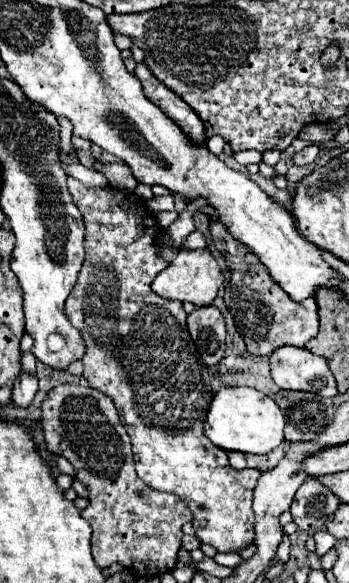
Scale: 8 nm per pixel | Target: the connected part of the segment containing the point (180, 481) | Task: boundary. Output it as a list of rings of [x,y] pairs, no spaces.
[[[68,178],[68,190],[72,202],[82,212],[86,228],[86,260],[64,306],[66,318],[80,330],[86,344],[86,354],[82,356],[84,378],[92,388],[102,390],[114,400],[132,440],[136,472],[142,482],[158,492],[172,492],[188,504],[200,542],[214,546],[218,552],[240,552],[256,538],[252,490],[260,478],[260,470],[234,470],[228,464],[226,452],[216,448],[204,434],[204,420],[214,398],[208,366],[204,366],[188,334],[182,302],[160,298],[150,288],[154,276],[168,266],[164,258],[156,256],[156,216],[134,192],[122,192],[112,186],[86,188],[76,178]]]

